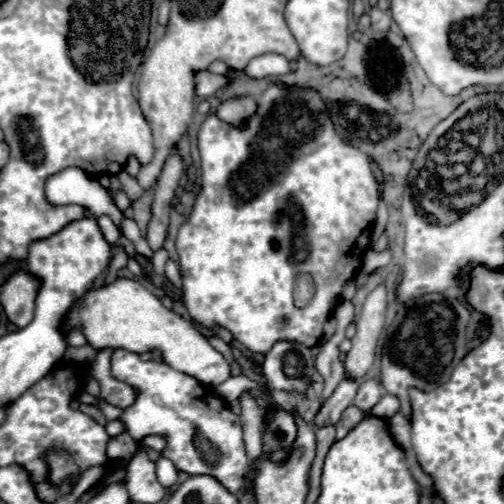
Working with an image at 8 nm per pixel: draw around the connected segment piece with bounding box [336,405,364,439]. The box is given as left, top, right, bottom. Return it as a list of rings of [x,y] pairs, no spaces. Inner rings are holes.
[[[350,405],[344,409],[340,421],[336,423],[336,439],[342,439],[356,423],[360,423],[364,419],[364,413],[362,409],[358,409],[356,405]]]

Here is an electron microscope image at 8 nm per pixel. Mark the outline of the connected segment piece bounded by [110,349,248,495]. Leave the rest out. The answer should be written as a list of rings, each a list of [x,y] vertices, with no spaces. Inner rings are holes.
[[[116,349],[112,351],[112,375],[128,383],[130,387],[136,387],[136,403],[132,407],[124,409],[120,421],[126,425],[126,433],[139,442],[148,435],[162,435],[166,439],[166,447],[162,455],[174,463],[178,471],[184,471],[188,475],[212,475],[218,479],[230,493],[238,493],[244,485],[244,475],[248,469],[248,455],[242,439],[242,423],[236,413],[230,411],[226,401],[222,401],[210,387],[204,387],[196,377],[184,375],[162,359],[142,359],[138,353]]]

